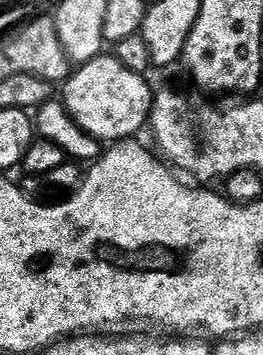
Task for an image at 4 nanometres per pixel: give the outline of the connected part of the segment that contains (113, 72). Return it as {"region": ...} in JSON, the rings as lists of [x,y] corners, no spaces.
{"region":[[[104,53],[99,55],[93,61],[82,64],[72,74],[66,83],[62,84],[61,103],[66,107],[66,111],[70,115],[76,125],[85,133],[89,133],[94,139],[102,141],[104,144],[111,145],[116,141],[130,139],[138,136],[138,131],[148,126],[151,117],[151,100],[153,98],[153,87],[147,84],[148,80],[144,76],[133,73],[129,69],[125,69],[125,65],[121,65],[121,61],[112,57],[110,54]]]}

